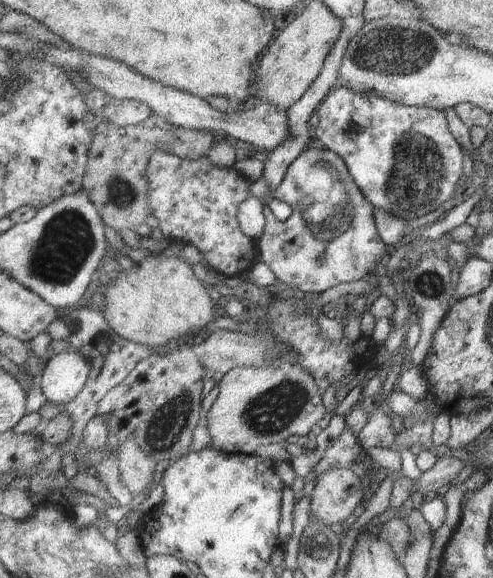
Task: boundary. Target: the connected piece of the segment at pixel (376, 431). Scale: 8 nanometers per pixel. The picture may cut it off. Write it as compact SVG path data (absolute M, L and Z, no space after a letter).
M373 407L368 423L357 435L357 439L365 451L370 448L392 448L396 441L394 423L381 407Z

